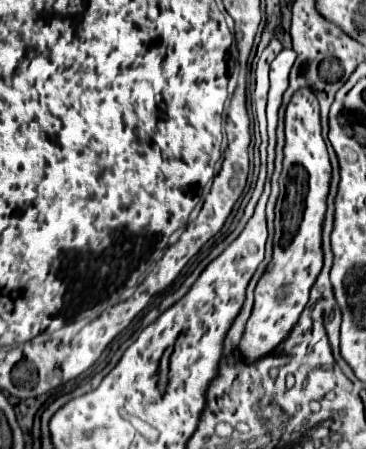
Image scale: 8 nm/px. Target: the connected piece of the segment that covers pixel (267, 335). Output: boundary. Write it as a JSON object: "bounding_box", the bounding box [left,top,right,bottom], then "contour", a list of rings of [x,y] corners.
{"bounding_box":[240,87,330,365],"contour":[[[310,87],[298,89],[286,107],[286,147],[280,175],[280,195],[274,221],[274,255],[254,289],[254,307],[246,323],[240,353],[252,365],[270,355],[300,319],[310,287],[322,269],[322,219],[330,185],[330,159],[320,133],[320,107]]]}

